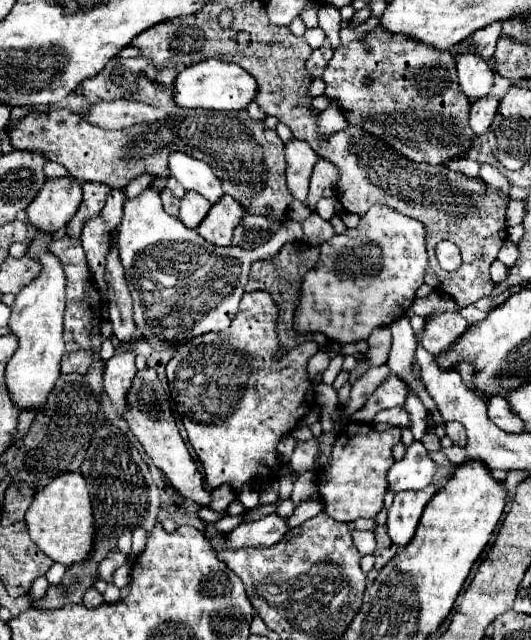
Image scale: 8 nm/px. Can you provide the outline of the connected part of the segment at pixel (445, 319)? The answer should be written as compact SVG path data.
M443 312L443 314L433 314L427 318L427 326L421 338L421 344L425 350L431 354L439 356L445 354L455 342L459 342L461 334L467 332L469 324L461 314L455 312Z

